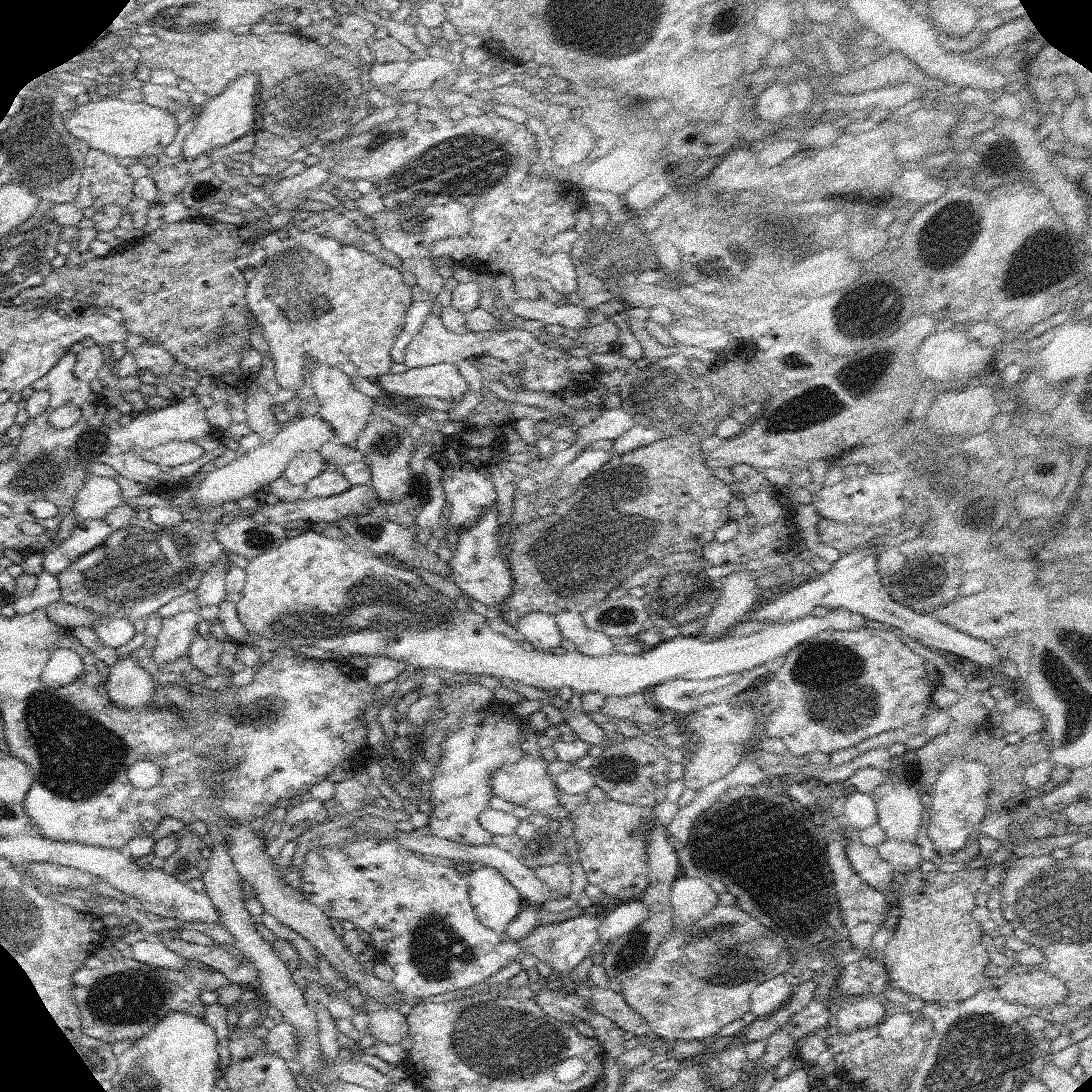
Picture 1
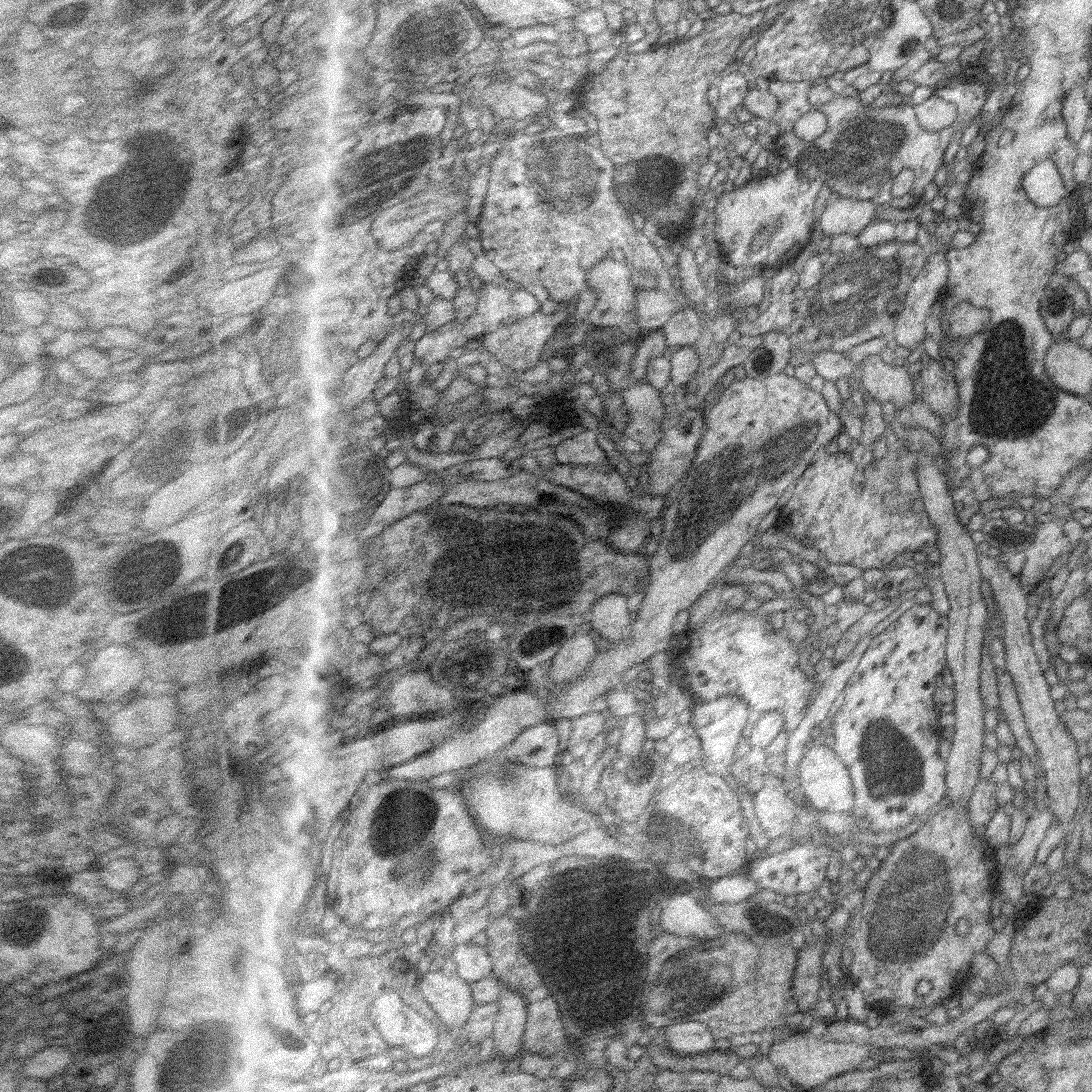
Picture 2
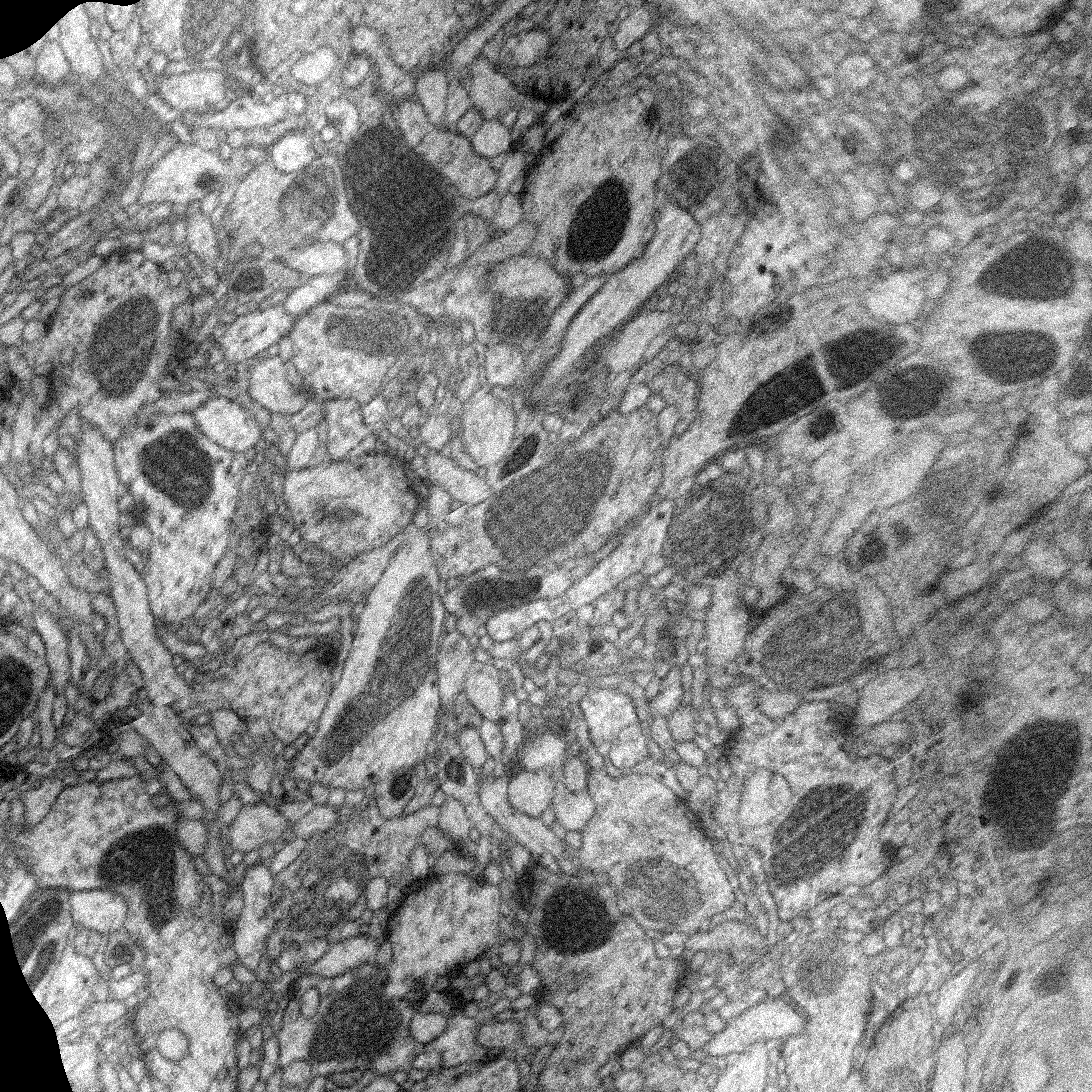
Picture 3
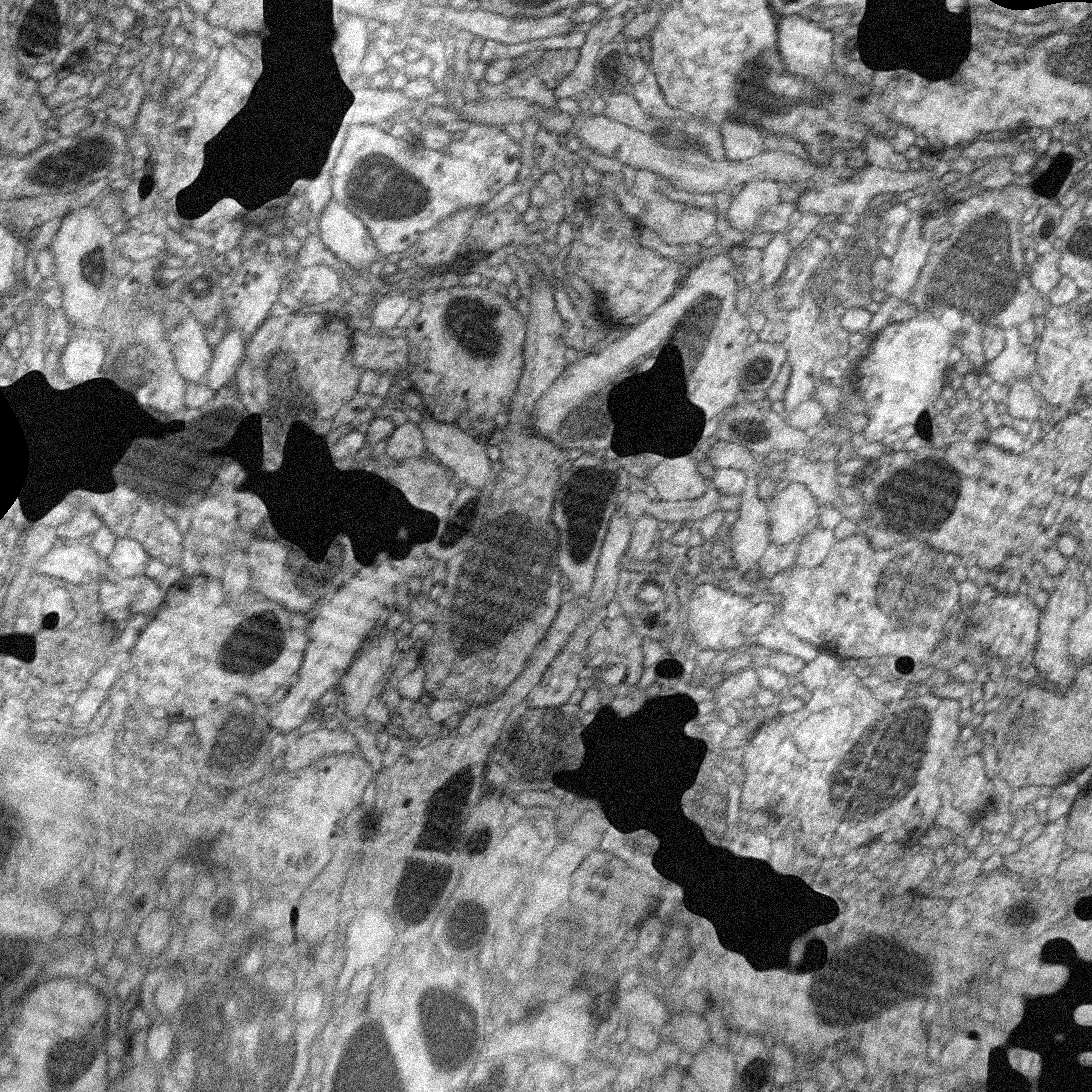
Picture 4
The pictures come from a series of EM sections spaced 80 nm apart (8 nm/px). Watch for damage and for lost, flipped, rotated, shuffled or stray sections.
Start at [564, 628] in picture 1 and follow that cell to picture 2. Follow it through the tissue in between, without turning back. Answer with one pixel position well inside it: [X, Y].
[575, 656]

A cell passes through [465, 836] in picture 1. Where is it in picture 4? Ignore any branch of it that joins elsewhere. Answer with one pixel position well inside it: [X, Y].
[466, 356]

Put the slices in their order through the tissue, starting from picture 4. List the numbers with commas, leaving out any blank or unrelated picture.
4, 3, 2, 1

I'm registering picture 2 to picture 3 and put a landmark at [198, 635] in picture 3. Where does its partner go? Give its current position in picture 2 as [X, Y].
[912, 586]

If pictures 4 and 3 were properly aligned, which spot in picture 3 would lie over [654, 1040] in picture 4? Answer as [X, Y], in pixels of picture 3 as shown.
[1071, 556]

